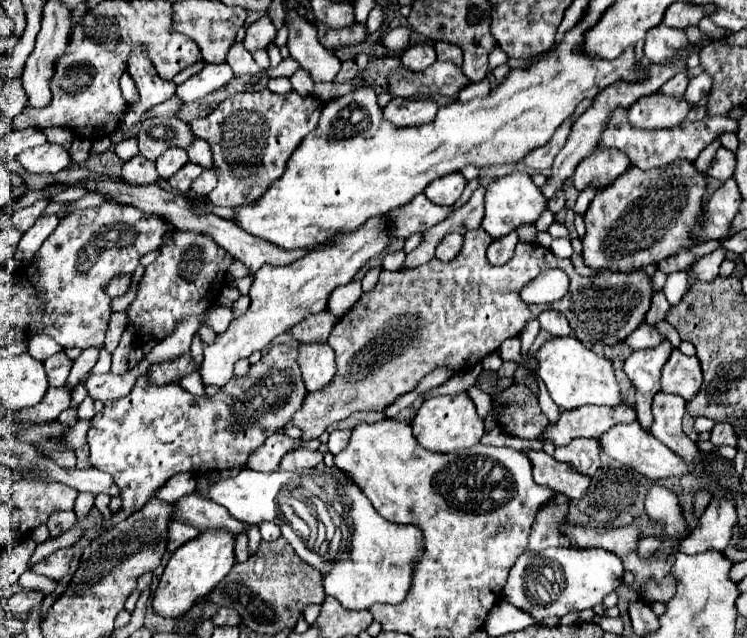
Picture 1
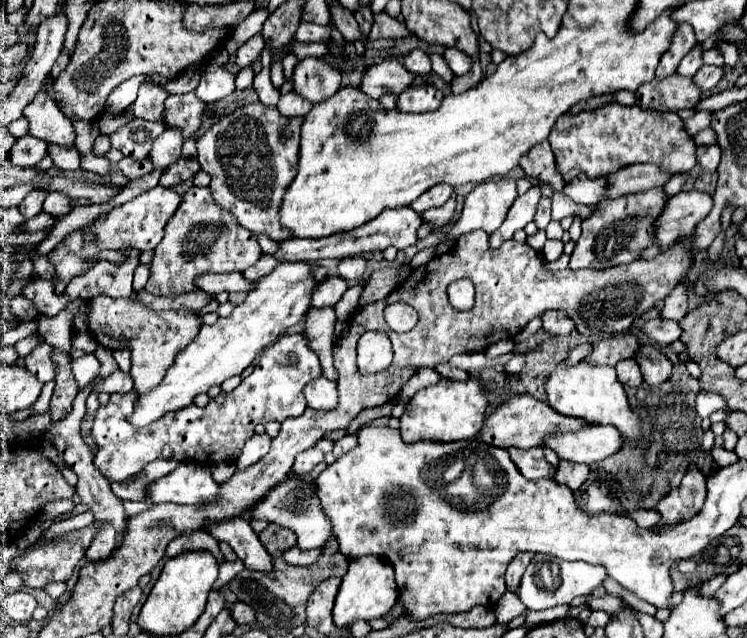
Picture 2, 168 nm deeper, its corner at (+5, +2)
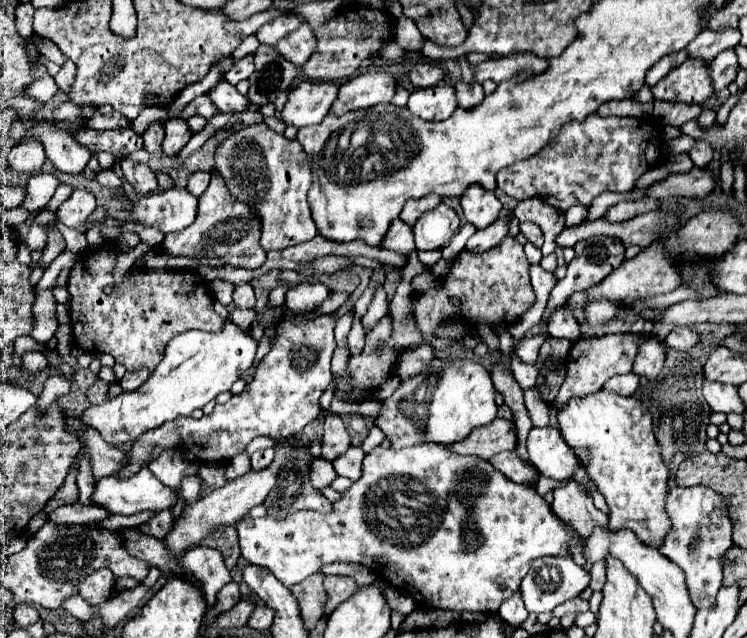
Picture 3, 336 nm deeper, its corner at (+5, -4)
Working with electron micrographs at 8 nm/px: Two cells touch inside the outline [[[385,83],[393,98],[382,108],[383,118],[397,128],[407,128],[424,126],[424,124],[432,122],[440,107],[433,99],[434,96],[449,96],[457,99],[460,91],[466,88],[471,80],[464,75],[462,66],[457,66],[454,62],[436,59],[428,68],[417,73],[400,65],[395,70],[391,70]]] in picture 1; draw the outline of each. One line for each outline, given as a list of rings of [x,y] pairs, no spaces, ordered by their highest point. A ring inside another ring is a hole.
[[[436,59],[422,72],[412,72],[400,65],[387,75],[389,93],[399,98],[431,98],[449,96],[456,98],[471,80],[464,75],[463,67],[454,62]]]
[[[393,97],[382,108],[382,115],[397,128],[418,127],[432,122],[439,107],[439,104],[431,98]]]

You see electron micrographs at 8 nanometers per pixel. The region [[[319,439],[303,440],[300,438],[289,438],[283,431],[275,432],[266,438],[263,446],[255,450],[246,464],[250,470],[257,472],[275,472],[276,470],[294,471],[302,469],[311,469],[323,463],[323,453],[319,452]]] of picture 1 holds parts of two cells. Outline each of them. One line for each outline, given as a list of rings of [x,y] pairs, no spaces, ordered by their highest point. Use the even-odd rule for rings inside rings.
[[[281,430],[266,438],[263,446],[250,455],[246,467],[257,472],[275,472],[279,470],[280,461],[286,454],[297,449],[315,451],[320,448],[320,445],[319,439],[289,438]]]
[[[297,449],[282,458],[279,469],[283,471],[311,469],[321,463],[323,463],[323,453],[319,450]]]

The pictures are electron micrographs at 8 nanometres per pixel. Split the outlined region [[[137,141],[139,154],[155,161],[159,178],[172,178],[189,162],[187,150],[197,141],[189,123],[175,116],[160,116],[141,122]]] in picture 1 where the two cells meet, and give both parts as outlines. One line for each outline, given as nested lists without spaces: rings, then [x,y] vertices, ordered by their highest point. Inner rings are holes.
[[[175,116],[154,117],[141,123],[137,134],[139,154],[152,161],[157,160],[169,148],[187,151],[197,141],[189,123]]]
[[[169,148],[163,151],[161,156],[155,160],[155,166],[159,174],[159,178],[164,181],[172,178],[174,174],[178,173],[189,162],[187,151],[178,148]]]

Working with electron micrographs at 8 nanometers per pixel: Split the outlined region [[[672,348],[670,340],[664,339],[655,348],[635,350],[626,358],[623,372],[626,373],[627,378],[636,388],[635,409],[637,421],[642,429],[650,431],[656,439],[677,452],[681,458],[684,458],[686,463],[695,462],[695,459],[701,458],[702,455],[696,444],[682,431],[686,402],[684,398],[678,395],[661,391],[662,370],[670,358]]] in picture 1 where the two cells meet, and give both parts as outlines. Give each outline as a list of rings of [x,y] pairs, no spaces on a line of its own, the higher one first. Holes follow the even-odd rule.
[[[664,339],[655,348],[635,350],[626,358],[623,372],[636,388],[637,421],[649,431],[654,425],[651,405],[654,396],[661,391],[662,370],[673,351],[670,340]]]
[[[658,391],[651,405],[654,425],[649,431],[656,439],[684,458],[686,463],[689,463],[695,462],[695,459],[701,458],[702,455],[696,444],[682,431],[685,407],[684,398]]]

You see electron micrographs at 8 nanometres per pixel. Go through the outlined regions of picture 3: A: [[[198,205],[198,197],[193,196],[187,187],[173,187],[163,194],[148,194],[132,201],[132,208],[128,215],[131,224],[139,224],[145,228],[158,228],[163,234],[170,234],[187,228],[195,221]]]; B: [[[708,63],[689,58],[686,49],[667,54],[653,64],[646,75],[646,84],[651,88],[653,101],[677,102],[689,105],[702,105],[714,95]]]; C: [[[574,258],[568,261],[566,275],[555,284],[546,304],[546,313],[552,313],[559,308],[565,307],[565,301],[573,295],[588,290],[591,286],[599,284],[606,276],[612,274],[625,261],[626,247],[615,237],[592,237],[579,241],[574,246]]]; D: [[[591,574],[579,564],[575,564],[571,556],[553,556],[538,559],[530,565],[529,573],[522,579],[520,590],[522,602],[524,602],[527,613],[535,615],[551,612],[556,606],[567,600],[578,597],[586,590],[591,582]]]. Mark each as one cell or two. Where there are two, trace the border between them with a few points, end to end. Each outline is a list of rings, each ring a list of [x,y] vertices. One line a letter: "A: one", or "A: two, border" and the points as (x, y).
A: one
B: two, border (688, 57), (669, 73), (651, 87)
C: one
D: one

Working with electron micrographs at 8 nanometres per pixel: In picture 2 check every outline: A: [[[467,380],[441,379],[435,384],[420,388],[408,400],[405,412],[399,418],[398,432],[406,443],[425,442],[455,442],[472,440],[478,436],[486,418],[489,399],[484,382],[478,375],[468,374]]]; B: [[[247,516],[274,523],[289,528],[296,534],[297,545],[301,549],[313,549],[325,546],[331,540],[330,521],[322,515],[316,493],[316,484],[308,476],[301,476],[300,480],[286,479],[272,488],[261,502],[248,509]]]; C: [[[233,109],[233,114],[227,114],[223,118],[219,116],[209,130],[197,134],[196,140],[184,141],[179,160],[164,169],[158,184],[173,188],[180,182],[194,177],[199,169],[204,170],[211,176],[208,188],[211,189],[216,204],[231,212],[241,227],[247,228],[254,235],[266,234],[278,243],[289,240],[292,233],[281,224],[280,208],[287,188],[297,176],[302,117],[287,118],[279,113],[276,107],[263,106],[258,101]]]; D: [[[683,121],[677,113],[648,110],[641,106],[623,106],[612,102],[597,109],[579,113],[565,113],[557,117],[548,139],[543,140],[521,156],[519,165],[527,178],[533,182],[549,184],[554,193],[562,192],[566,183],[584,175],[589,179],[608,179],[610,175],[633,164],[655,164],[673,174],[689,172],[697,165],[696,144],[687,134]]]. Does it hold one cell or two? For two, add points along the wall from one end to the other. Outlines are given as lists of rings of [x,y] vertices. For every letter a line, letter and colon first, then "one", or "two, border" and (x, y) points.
A: one
B: one
C: two, border (196, 140), (196, 159), (200, 168)
D: two, border (548, 139), (555, 167), (565, 183)

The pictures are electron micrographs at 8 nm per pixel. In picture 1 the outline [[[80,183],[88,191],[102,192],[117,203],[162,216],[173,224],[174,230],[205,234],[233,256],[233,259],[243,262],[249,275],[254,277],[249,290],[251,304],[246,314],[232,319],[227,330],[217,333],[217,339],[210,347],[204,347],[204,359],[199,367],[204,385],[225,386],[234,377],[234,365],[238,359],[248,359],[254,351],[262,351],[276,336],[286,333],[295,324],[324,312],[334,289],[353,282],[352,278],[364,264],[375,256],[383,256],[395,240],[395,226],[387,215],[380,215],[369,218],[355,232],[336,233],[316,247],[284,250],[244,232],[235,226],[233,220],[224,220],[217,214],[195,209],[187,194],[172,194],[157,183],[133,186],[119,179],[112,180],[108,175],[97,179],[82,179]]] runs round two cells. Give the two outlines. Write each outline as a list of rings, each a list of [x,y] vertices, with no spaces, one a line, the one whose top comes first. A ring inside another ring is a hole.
[[[102,175],[97,179],[82,179],[80,183],[88,191],[102,192],[106,196],[113,198],[117,203],[135,206],[142,210],[142,212],[162,216],[164,220],[173,224],[174,230],[205,234],[205,236],[212,238],[220,248],[226,250],[230,256],[233,256],[233,259],[238,259],[243,262],[246,269],[249,270],[251,277],[257,274],[261,266],[268,264],[285,265],[307,253],[307,249],[279,249],[278,246],[271,245],[271,242],[263,241],[262,238],[257,238],[253,234],[248,234],[244,230],[239,229],[238,226],[235,226],[233,220],[224,220],[224,218],[217,214],[195,209],[193,202],[189,200],[187,194],[172,194],[172,192],[166,191],[157,183],[145,186],[133,186],[133,184],[128,184],[119,179],[112,180],[108,175]]]
[[[387,215],[374,216],[358,228],[355,232],[340,232],[334,234],[316,247],[307,249],[307,253],[298,257],[293,262],[285,265],[265,265],[254,274],[253,284],[249,290],[251,304],[241,317],[232,319],[225,332],[217,333],[217,339],[210,347],[204,347],[204,359],[199,367],[199,374],[204,385],[225,386],[234,377],[234,365],[238,359],[250,357],[254,351],[262,351],[276,336],[284,334],[295,324],[303,322],[308,317],[320,314],[328,308],[328,302],[334,289],[349,282],[353,282],[357,272],[375,256],[383,256],[386,249],[394,242],[395,226]]]

